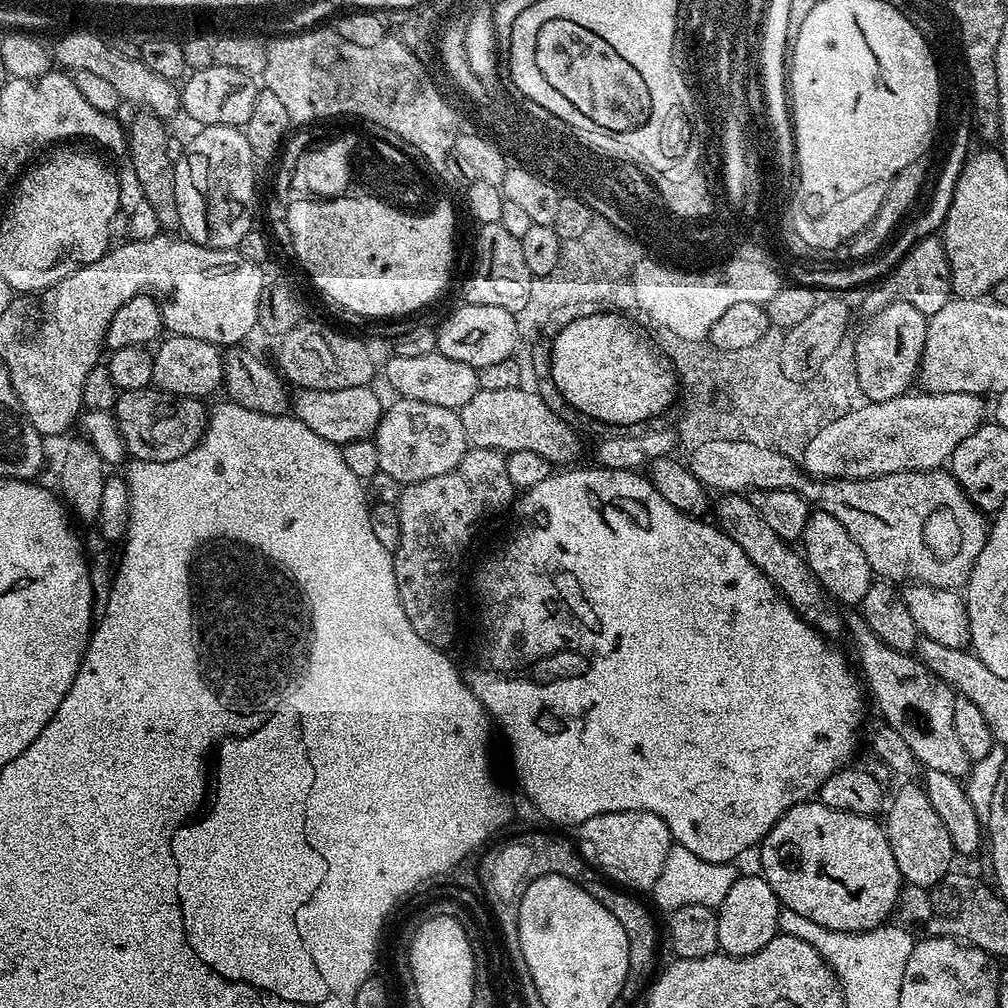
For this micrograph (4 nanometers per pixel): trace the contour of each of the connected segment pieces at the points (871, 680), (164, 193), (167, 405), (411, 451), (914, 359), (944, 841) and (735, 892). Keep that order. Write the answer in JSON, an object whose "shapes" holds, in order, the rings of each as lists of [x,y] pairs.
{"shapes":[[[[852,610],[849,612],[852,613],[845,615],[844,626],[850,632],[850,638],[862,664],[865,676],[863,676],[863,679],[867,689],[869,686],[876,696],[878,706],[883,714],[881,716],[883,721],[902,734],[903,738],[906,739],[907,745],[910,746],[911,752],[925,769],[941,770],[942,773],[950,774],[957,778],[965,777],[971,769],[972,761],[961,743],[958,742],[958,736],[954,732],[955,690],[939,679],[915,655],[886,645],[875,634],[861,611]]],[[[147,110],[137,111],[137,114],[132,123],[128,126],[126,132],[126,156],[129,156],[128,166],[134,170],[141,183],[144,200],[154,207],[154,212],[157,215],[161,231],[168,234],[177,233],[181,226],[181,218],[178,215],[178,204],[174,193],[174,170],[175,162],[168,157],[168,138],[170,135],[169,129],[166,130],[165,121],[159,116],[154,115]]],[[[153,386],[142,390],[120,392],[117,395],[114,415],[117,428],[127,448],[127,455],[132,460],[149,460],[150,462],[174,462],[174,458],[182,458],[188,452],[193,452],[205,439],[210,419],[209,409],[204,409],[205,401],[195,396],[176,396],[166,393]]],[[[396,398],[393,401],[389,408],[387,405],[383,409],[380,425],[374,433],[380,470],[390,474],[390,478],[398,478],[401,486],[438,478],[438,474],[454,470],[470,447],[459,411],[417,400]]],[[[895,300],[888,304],[880,312],[871,317],[872,320],[856,339],[856,362],[858,386],[862,388],[868,402],[886,402],[890,398],[898,398],[909,391],[911,384],[915,385],[920,371],[920,359],[926,346],[926,330],[928,329],[928,317],[922,314],[910,302]]],[[[904,782],[901,784],[904,785],[897,790],[896,797],[893,800],[891,797],[890,803],[887,805],[886,817],[888,816],[888,824],[883,825],[884,833],[888,836],[890,850],[894,854],[894,862],[898,862],[901,881],[905,885],[913,884],[919,888],[930,889],[942,877],[949,875],[953,871],[952,856],[954,857],[954,849],[952,839],[942,822],[942,818],[938,818],[938,810],[934,810],[934,806],[930,806],[930,798],[924,793],[923,787],[916,782]]],[[[737,875],[734,886],[730,886],[726,898],[718,905],[719,951],[725,956],[753,956],[780,932],[781,902],[763,875],[755,875]]]]}

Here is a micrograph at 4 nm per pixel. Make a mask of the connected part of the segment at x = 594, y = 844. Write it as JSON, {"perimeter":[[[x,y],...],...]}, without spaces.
{"perimeter":[[[607,812],[606,814],[598,814],[594,818],[579,824],[577,832],[580,833],[574,836],[574,840],[578,845],[579,855],[585,861],[588,859],[602,875],[616,880],[612,882],[628,890],[637,890],[636,888],[652,889],[658,882],[658,878],[666,866],[666,858],[671,854],[674,847],[671,829],[658,814],[653,812]]]}

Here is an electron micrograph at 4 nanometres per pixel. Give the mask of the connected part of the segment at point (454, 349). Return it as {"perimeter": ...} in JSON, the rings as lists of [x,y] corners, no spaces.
{"perimeter":[[[461,303],[438,328],[438,350],[446,358],[458,358],[476,369],[490,366],[490,362],[513,359],[518,344],[516,317],[502,306],[478,306]]]}

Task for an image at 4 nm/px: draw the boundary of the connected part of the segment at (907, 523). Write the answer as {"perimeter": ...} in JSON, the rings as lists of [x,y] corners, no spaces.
{"perimeter":[[[703,440],[691,450],[690,469],[699,478],[705,488],[719,490],[721,493],[747,493],[751,490],[778,490],[789,488],[815,506],[819,511],[834,514],[842,526],[862,546],[866,560],[870,562],[877,577],[891,578],[893,581],[929,584],[935,588],[959,589],[967,585],[978,554],[988,541],[989,521],[972,499],[964,493],[962,486],[948,470],[930,472],[891,472],[885,476],[872,476],[869,480],[830,480],[809,476],[795,459],[780,453],[776,449],[748,442],[746,440]]]}

